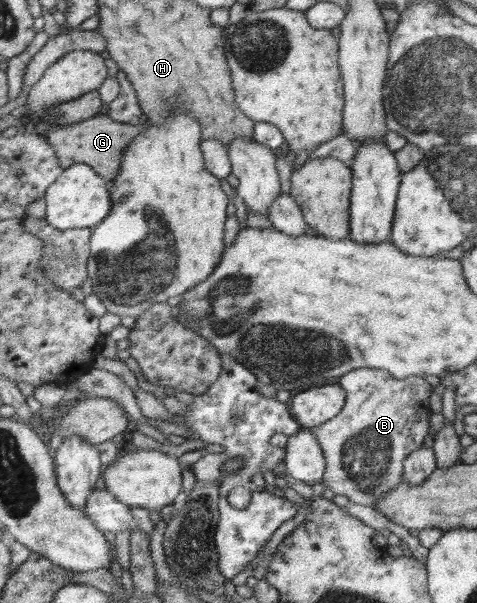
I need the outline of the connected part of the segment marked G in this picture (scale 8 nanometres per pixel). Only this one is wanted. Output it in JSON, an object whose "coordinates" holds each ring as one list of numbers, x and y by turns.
{"coordinates":[[109,114,95,115,86,121,65,126,47,128,44,132,46,139,55,149,59,164,63,168,69,168,77,163,91,166,108,182,111,182,118,174,122,165,122,154,127,145,141,133,147,130,150,123,134,125,116,121]]}

